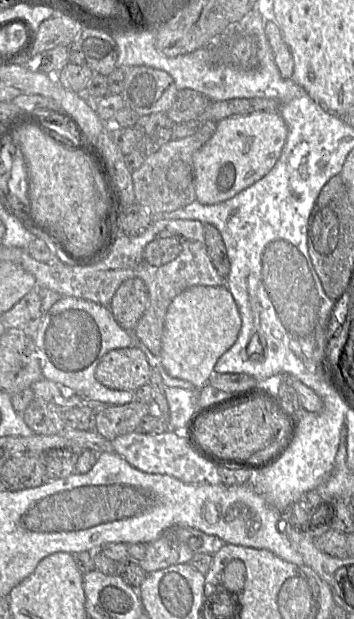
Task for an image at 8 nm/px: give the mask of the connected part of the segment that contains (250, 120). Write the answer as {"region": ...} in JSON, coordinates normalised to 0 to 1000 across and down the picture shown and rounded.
{"region":[[[785,181],[658,186],[613,197],[602,220],[542,252],[554,325],[616,330],[732,292],[785,260],[811,215],[811,202]]]}

